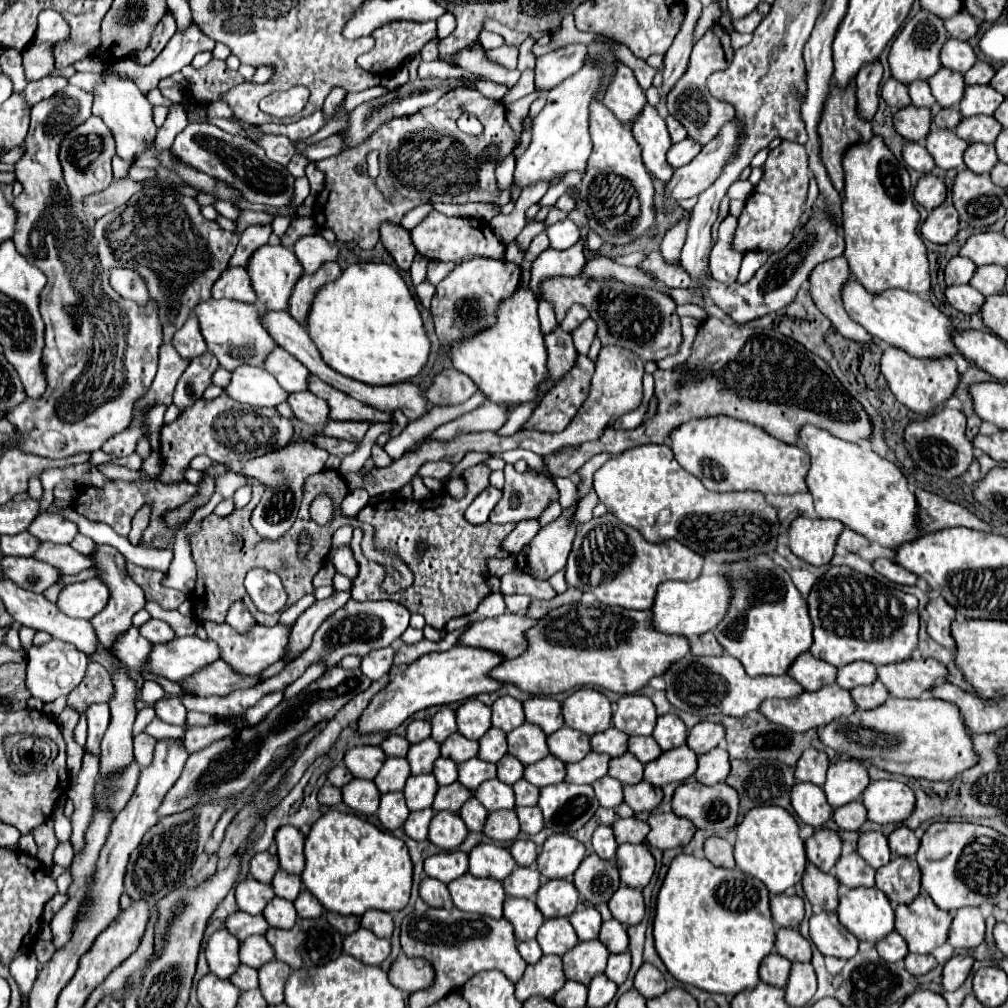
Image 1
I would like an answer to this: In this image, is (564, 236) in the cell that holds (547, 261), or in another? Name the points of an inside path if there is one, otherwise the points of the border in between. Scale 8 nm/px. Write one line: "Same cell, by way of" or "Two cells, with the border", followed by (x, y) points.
Two cells, with the border (551, 248), (556, 250), (567, 250), (568, 248), (570, 248), (570, 246), (576, 245), (576, 242), (579, 242), (579, 239), (581, 238)

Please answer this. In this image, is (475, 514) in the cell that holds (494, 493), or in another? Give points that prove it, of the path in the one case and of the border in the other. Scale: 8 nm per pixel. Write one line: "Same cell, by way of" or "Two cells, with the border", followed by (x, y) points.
Same cell, by way of (480, 517)

